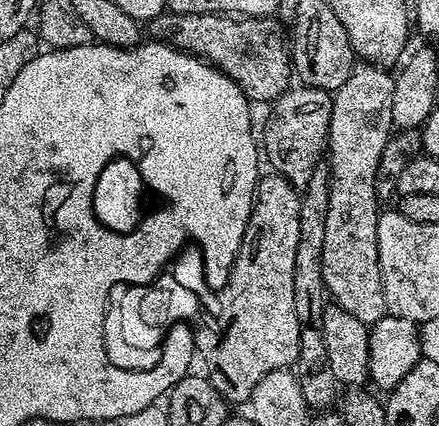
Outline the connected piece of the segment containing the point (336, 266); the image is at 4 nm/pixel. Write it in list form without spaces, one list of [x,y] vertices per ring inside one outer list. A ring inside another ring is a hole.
[[[356,63],[349,74],[349,79],[345,81],[345,86],[338,88],[331,97],[333,102],[329,137],[331,198],[325,221],[324,286],[326,295],[338,304],[341,310],[353,314],[353,318],[368,326],[375,325],[378,320],[388,315],[377,248],[377,222],[381,215],[381,207],[379,208],[379,192],[375,189],[375,183],[379,180],[379,163],[387,152],[387,143],[390,140],[392,143],[393,140],[393,94],[396,77],[387,72],[390,71],[378,64]]]

